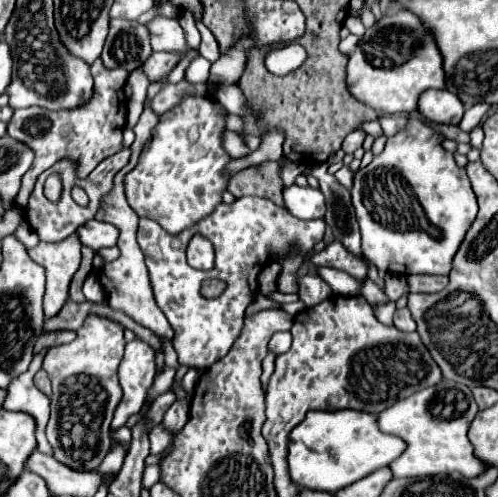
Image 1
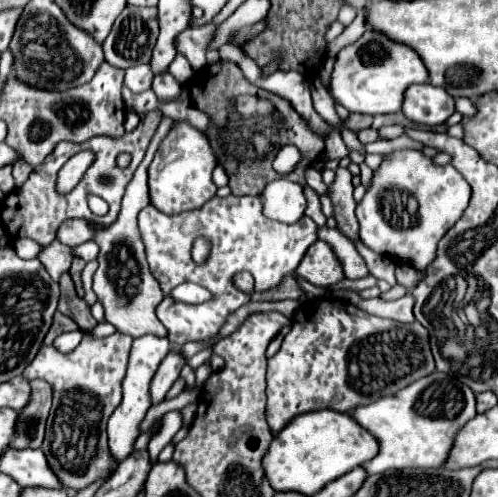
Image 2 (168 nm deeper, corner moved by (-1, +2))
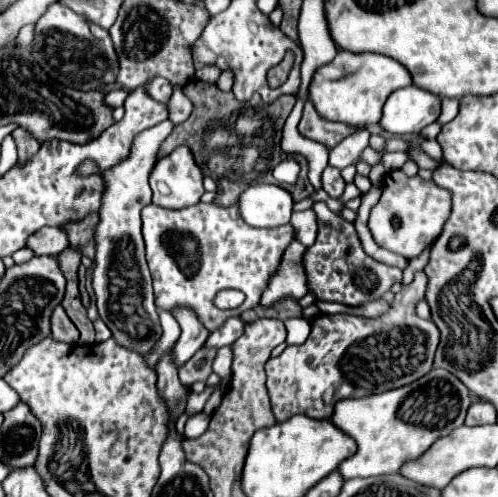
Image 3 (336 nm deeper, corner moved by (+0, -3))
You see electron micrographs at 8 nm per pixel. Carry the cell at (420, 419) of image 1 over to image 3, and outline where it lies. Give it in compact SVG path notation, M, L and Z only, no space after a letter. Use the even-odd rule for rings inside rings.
M434 368L420 380L384 394L336 402L330 420L336 428L354 438L358 446L358 450L338 466L338 472L344 480L394 474L400 462L424 454L438 438L462 426L470 404L470 390L460 384L452 372L442 368Z

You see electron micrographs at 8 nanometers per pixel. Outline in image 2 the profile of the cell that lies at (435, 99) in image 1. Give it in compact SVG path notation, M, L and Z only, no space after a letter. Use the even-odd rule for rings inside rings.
M431 83L413 85L405 91L403 113L421 125L441 125L455 113L455 99L443 89Z

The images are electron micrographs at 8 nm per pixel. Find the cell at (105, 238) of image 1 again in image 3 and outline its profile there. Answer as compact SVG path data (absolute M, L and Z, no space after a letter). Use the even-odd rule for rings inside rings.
M40 228L26 240L26 248L30 248L34 256L60 254L66 246L68 246L68 236L60 228Z

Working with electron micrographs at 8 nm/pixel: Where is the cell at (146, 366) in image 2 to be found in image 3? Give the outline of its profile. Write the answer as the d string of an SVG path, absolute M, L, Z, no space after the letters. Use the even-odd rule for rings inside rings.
M160 310L160 324L162 324L162 330L164 330L164 332L162 332L162 338L158 340L154 352L148 354L148 356L144 356L146 362L148 362L148 366L152 366L152 368L156 366L156 360L164 354L164 350L166 350L166 348L172 348L172 346L176 344L178 336L180 336L180 326L178 326L176 318L172 316L172 312Z

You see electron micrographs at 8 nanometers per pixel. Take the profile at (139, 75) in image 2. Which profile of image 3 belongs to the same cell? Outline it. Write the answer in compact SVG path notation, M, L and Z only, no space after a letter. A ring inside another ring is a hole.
M124 90L108 92L108 94L106 94L106 104L108 104L110 108L118 108L118 106L122 106L122 104L124 104L126 96L128 96L128 92L124 92Z

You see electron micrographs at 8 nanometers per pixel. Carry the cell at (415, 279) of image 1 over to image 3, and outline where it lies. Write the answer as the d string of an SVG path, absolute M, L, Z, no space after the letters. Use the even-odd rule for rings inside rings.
M316 202L314 212L318 214L318 236L316 242L304 252L302 264L306 272L308 292L316 296L318 302L340 302L346 306L360 306L382 298L392 284L402 282L402 270L386 266L370 258L360 244L354 224L346 222L334 214L324 202Z

